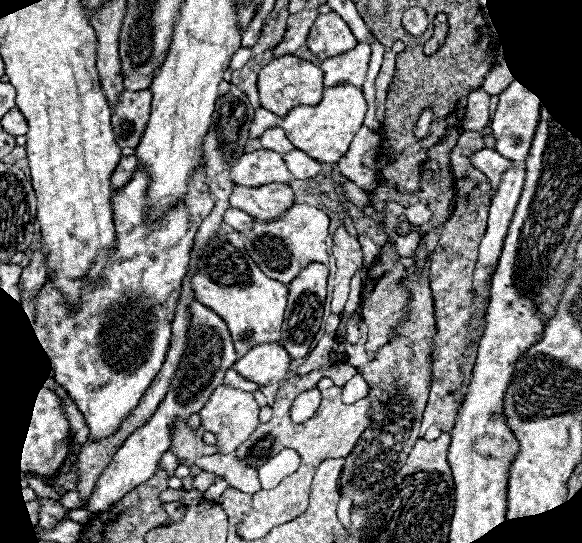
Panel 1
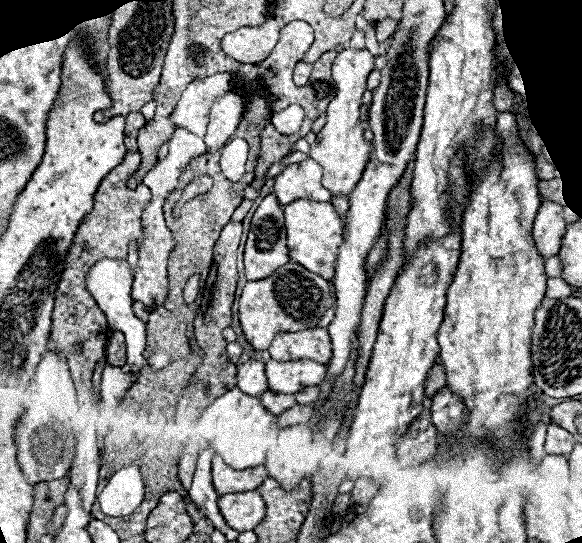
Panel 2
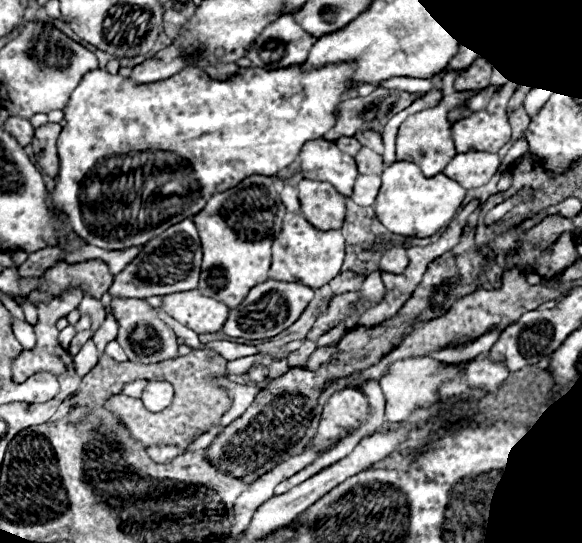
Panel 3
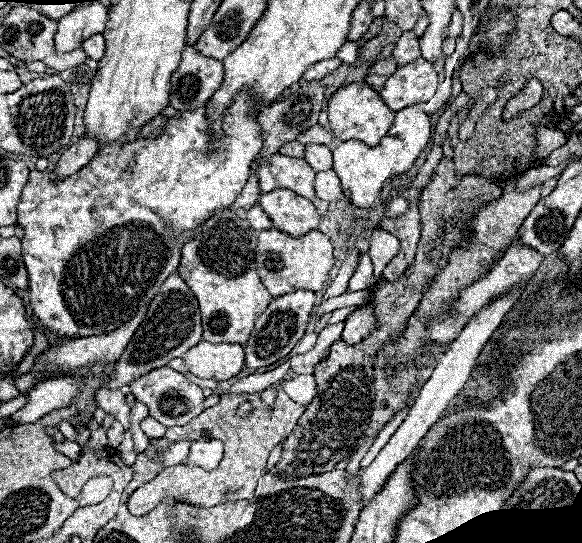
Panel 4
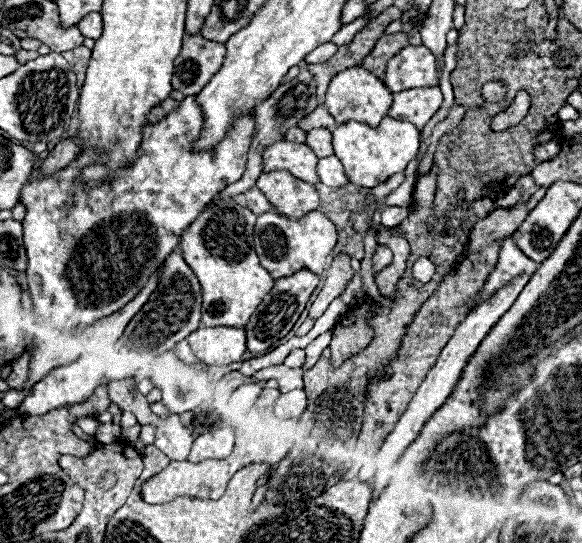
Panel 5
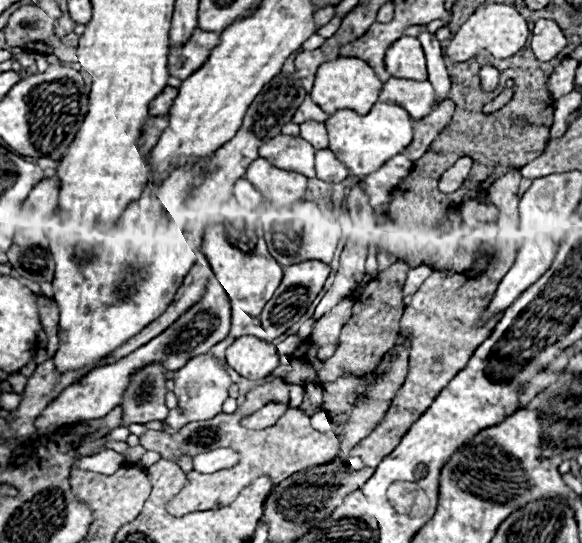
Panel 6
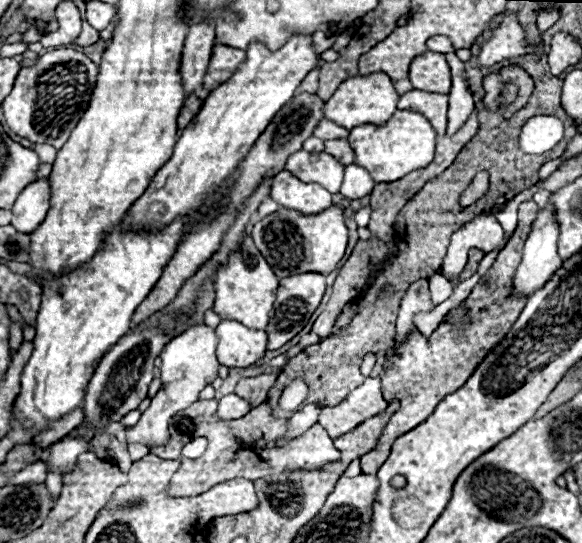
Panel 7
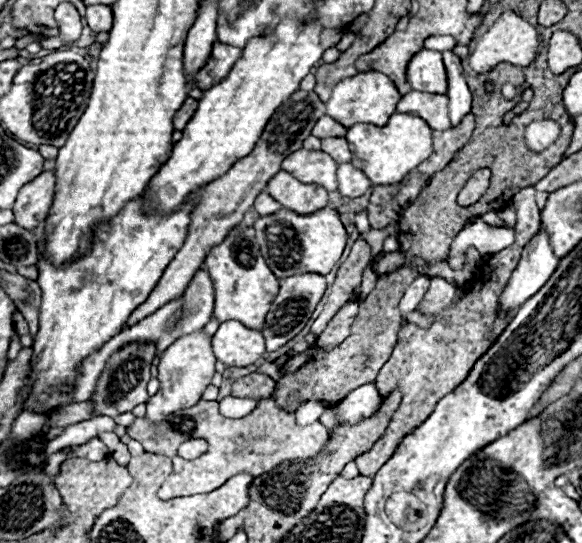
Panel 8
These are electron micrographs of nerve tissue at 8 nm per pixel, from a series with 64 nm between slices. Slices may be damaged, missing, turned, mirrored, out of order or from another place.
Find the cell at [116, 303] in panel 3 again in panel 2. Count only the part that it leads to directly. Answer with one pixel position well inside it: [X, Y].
[342, 151]

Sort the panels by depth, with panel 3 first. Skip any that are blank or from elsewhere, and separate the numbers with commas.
3, 4, 5, 1, 6, 8, 7, 2

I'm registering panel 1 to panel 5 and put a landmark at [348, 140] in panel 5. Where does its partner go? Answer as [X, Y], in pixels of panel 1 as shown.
[298, 127]

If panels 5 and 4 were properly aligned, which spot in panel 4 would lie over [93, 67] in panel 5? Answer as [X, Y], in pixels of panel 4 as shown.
[94, 84]

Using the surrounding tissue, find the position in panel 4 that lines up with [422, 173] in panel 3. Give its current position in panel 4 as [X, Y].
[369, 146]

